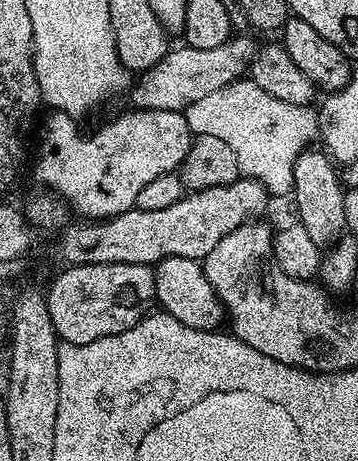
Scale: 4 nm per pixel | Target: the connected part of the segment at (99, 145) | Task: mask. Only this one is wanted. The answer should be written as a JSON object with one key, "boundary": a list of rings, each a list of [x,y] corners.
{"boundary":[[[138,108],[137,113],[125,113],[122,117],[117,117],[114,121],[109,121],[101,130],[98,131],[94,137],[84,137],[83,134],[77,130],[78,122],[70,117],[64,111],[53,113],[45,121],[45,126],[41,129],[41,146],[37,149],[37,181],[38,186],[44,187],[46,190],[58,193],[59,196],[64,197],[70,210],[74,214],[78,213],[78,218],[81,219],[104,219],[106,217],[114,217],[123,211],[134,208],[139,199],[139,191],[143,191],[143,187],[147,187],[147,183],[151,183],[154,179],[159,179],[159,175],[164,173],[172,173],[181,164],[181,158],[184,157],[187,148],[187,137],[184,132],[177,133],[177,121],[179,125],[179,117],[176,112],[167,109],[143,109]]]}

